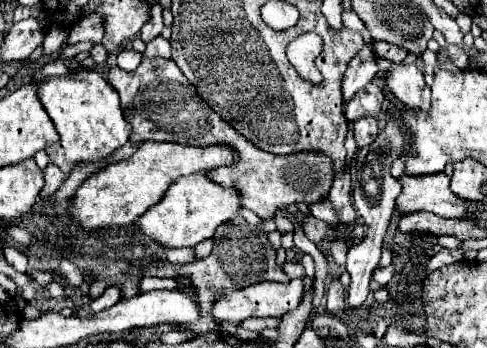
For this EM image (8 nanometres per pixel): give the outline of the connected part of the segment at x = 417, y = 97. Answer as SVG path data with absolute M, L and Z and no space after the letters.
M413 64L397 66L387 74L387 86L407 108L429 112L431 108L431 90L423 80L423 72Z

